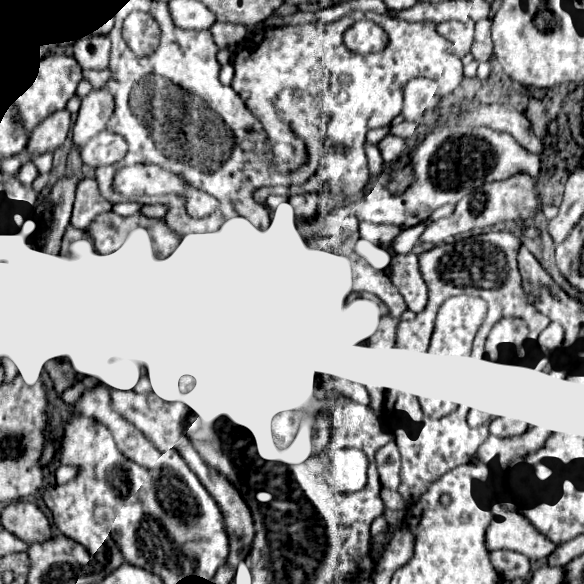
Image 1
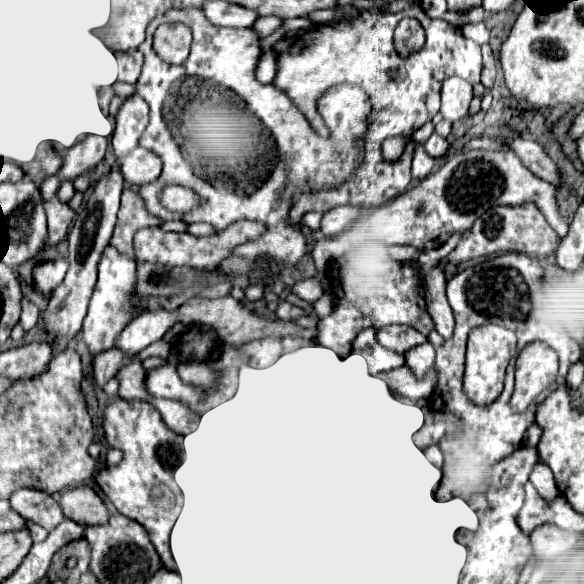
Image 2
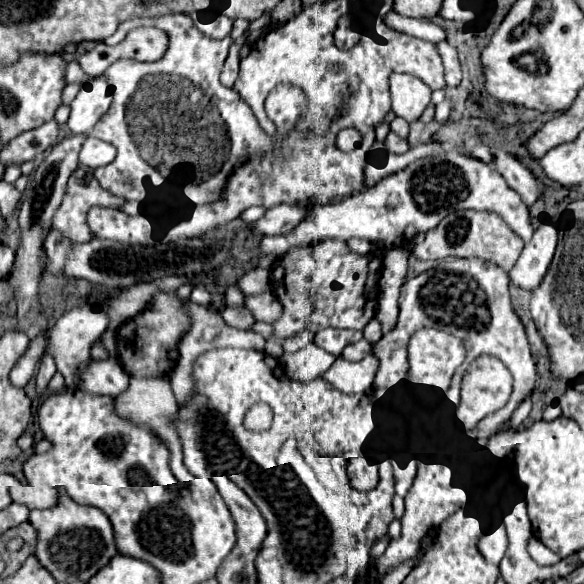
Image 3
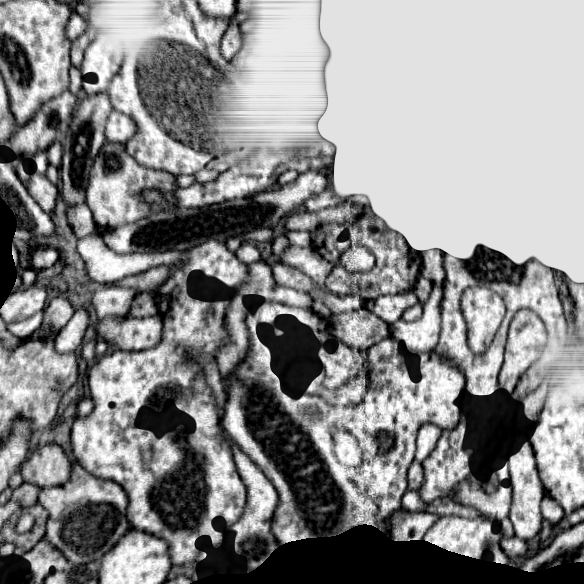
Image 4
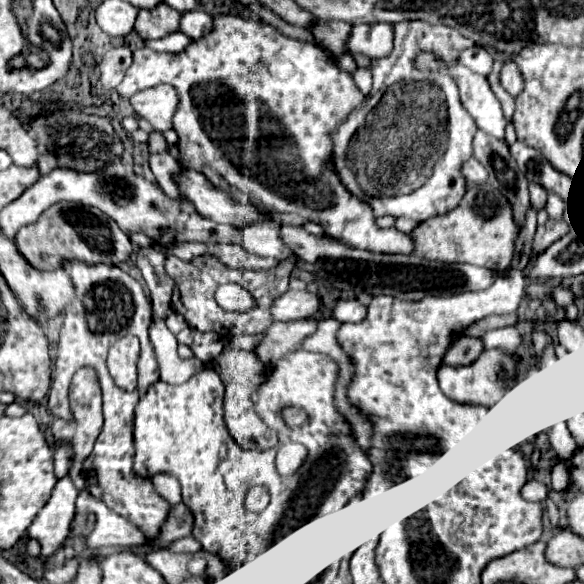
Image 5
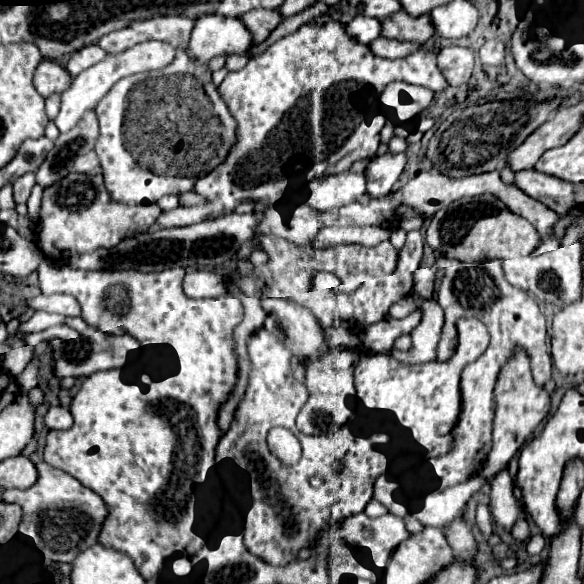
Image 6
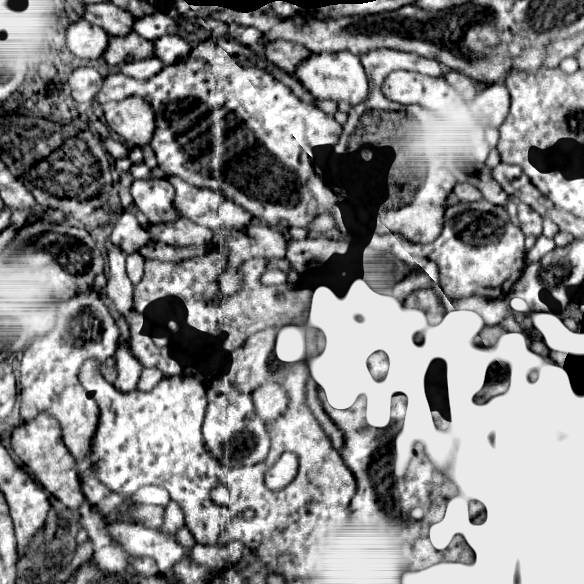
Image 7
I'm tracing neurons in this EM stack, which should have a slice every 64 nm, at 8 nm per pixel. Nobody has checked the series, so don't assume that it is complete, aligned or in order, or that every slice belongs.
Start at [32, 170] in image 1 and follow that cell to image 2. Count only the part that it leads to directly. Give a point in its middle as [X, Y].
[66, 192]

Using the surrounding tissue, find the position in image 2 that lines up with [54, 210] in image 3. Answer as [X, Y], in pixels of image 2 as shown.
[105, 232]

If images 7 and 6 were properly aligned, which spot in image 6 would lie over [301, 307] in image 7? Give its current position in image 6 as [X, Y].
[235, 285]

